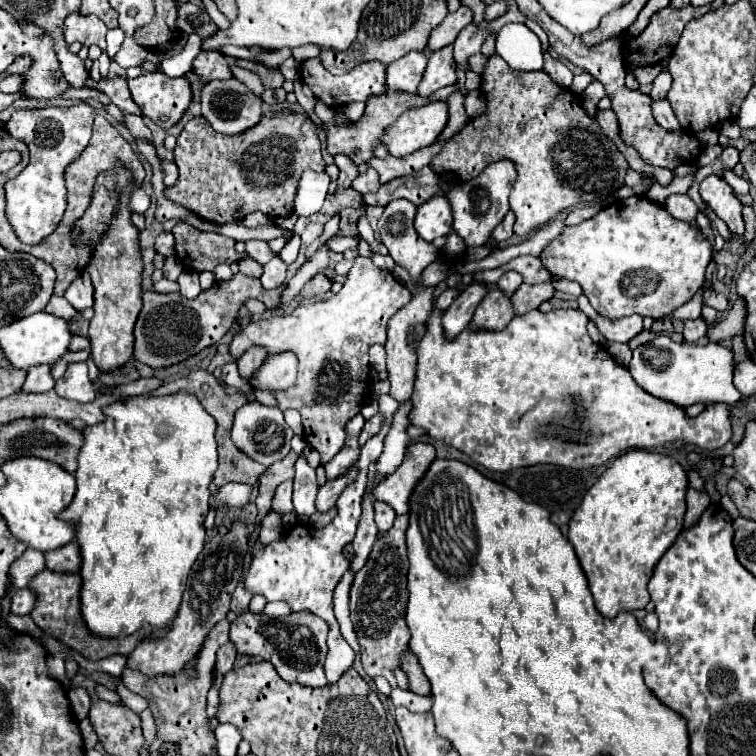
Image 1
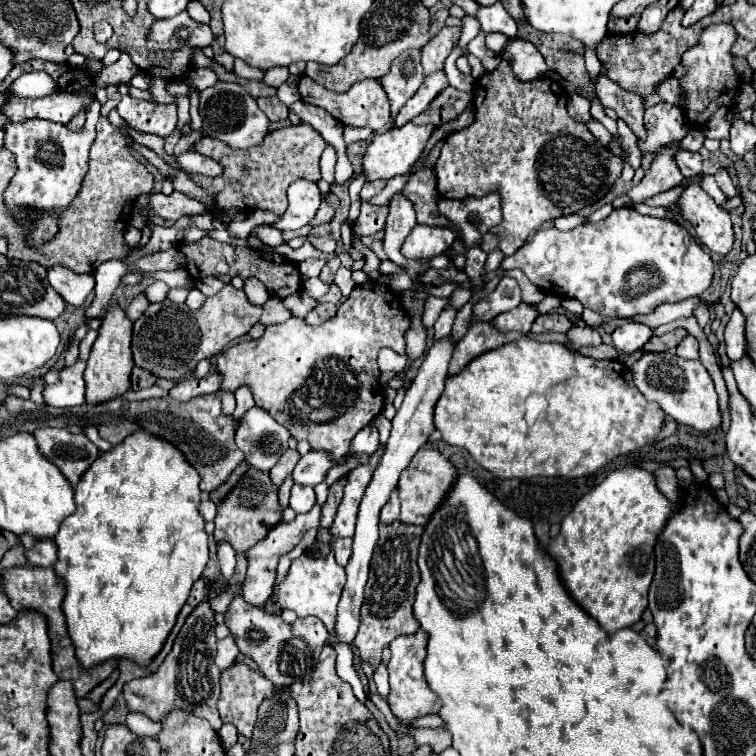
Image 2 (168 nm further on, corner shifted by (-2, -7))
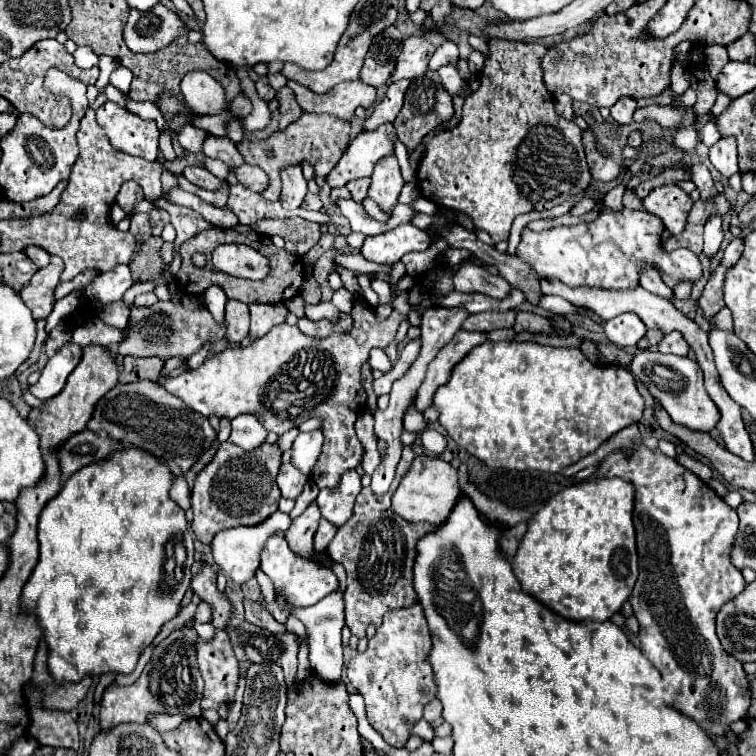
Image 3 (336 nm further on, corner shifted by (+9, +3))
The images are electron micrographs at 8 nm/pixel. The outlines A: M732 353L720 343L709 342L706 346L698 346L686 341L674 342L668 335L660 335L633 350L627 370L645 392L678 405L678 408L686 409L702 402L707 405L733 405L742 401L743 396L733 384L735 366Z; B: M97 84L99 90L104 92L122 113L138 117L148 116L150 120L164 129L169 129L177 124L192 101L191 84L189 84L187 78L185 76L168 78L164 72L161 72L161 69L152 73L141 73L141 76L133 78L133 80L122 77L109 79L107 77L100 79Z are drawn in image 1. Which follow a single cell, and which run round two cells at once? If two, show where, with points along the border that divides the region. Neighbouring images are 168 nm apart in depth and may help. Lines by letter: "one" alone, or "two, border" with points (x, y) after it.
A: one
B: two, border (127, 80), (126, 85), (129, 95), (143, 114)

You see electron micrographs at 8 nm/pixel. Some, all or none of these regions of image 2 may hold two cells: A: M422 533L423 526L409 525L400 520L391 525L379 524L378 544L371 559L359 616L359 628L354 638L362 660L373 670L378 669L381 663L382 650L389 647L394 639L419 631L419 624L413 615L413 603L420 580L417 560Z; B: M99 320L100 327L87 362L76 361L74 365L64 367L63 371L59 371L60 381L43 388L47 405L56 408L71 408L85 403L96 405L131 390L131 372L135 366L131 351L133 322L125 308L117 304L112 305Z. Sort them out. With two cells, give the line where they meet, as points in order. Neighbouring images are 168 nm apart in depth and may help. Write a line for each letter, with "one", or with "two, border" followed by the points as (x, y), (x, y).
A: one
B: two, border (87, 362), (83, 372), (85, 402)

